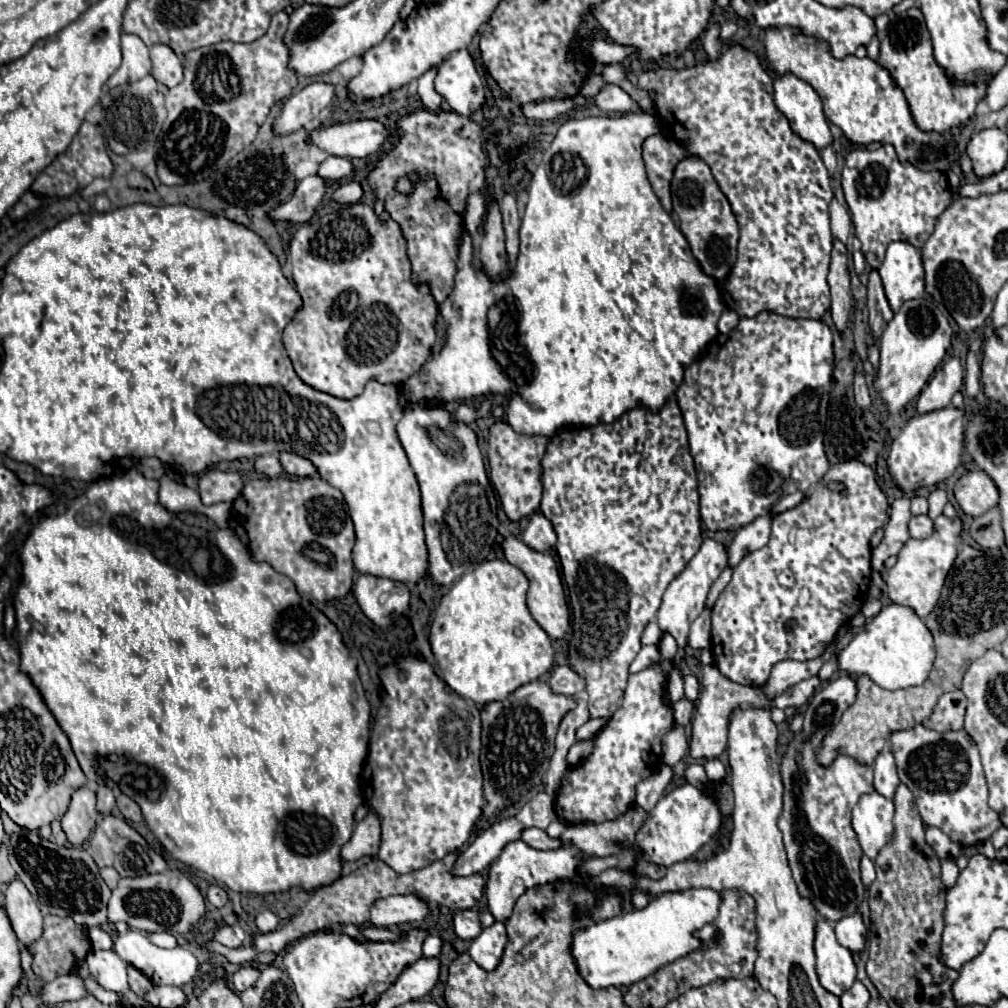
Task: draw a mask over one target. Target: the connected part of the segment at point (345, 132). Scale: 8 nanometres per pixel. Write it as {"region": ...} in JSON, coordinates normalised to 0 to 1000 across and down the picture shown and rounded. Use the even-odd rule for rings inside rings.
{"region":[[[373,119],[317,125],[306,133],[306,141],[339,157],[363,157],[373,153],[383,139],[383,127]]]}

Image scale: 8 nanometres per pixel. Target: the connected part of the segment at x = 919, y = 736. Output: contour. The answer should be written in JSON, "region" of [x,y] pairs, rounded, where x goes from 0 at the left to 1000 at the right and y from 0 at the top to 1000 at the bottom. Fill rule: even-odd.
{"region":[[[913,718],[887,726],[881,736],[889,750],[891,770],[909,790],[909,800],[919,819],[933,821],[954,839],[976,835],[994,819],[990,808],[980,800],[972,748],[958,724],[933,728]]]}

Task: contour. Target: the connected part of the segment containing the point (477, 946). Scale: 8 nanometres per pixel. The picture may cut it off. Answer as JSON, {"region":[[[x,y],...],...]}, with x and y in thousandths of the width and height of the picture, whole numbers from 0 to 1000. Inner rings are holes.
{"region":[[[492,913],[488,919],[480,921],[476,925],[476,929],[472,929],[466,937],[464,946],[468,948],[468,952],[480,960],[480,962],[490,962],[498,950],[500,944],[500,937],[502,937],[502,921],[500,915]]]}

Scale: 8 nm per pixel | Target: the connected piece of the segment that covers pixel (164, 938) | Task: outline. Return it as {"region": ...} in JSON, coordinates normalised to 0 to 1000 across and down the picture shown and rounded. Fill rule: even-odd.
{"region":[[[151,925],[151,927],[147,927],[147,933],[159,940],[173,940],[175,938],[175,931],[167,925]]]}

